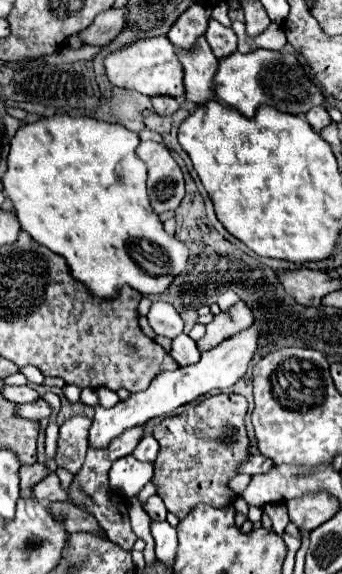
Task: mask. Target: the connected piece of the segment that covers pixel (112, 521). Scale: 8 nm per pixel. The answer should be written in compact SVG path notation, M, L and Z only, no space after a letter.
M136 426L136 428L130 428L130 430L122 432L116 440L112 440L112 444L108 444L108 448L102 448L102 450L100 448L88 448L86 462L84 462L84 466L82 466L82 470L80 470L78 478L76 478L78 482L72 482L72 496L78 502L84 502L92 510L94 518L106 530L108 538L112 542L116 542L124 550L130 550L132 548L132 544L136 542L136 534L130 528L126 506L116 506L112 502L112 496L110 496L112 492L110 492L110 484L108 484L108 470L110 470L110 466L112 466L114 460L132 454L132 450L140 442L140 438L142 438L142 426Z

